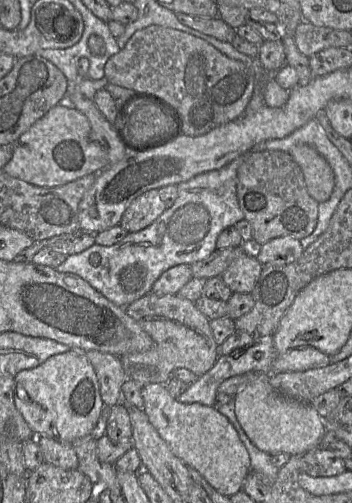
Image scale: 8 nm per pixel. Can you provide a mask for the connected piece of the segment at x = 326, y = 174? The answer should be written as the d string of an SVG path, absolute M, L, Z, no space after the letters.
M296 145L288 153L300 167L309 195L318 203L327 201L333 192L335 181L326 159L308 145Z

